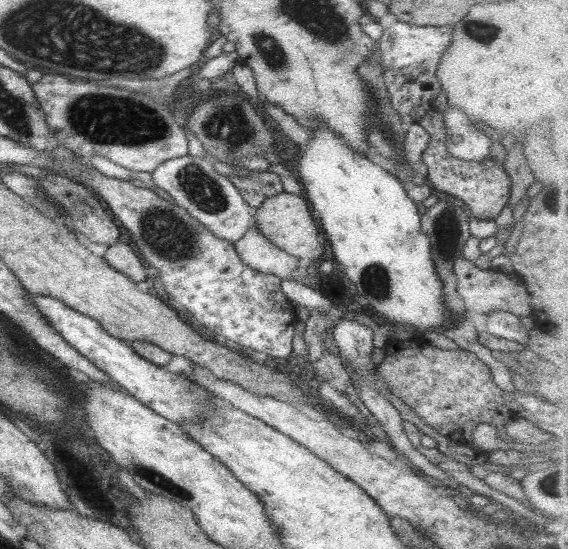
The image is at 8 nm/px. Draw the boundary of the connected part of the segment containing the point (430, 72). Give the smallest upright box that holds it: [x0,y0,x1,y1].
[377,21,451,124]

